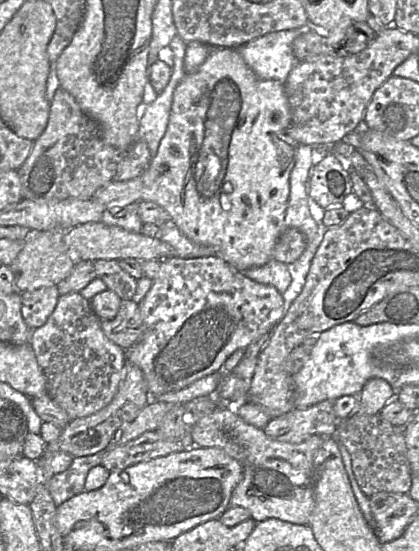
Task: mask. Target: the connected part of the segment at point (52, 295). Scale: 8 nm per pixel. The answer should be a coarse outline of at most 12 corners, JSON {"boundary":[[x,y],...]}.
{"boundary":[[59,286],[21,293],[31,330],[43,326],[60,297]]}

